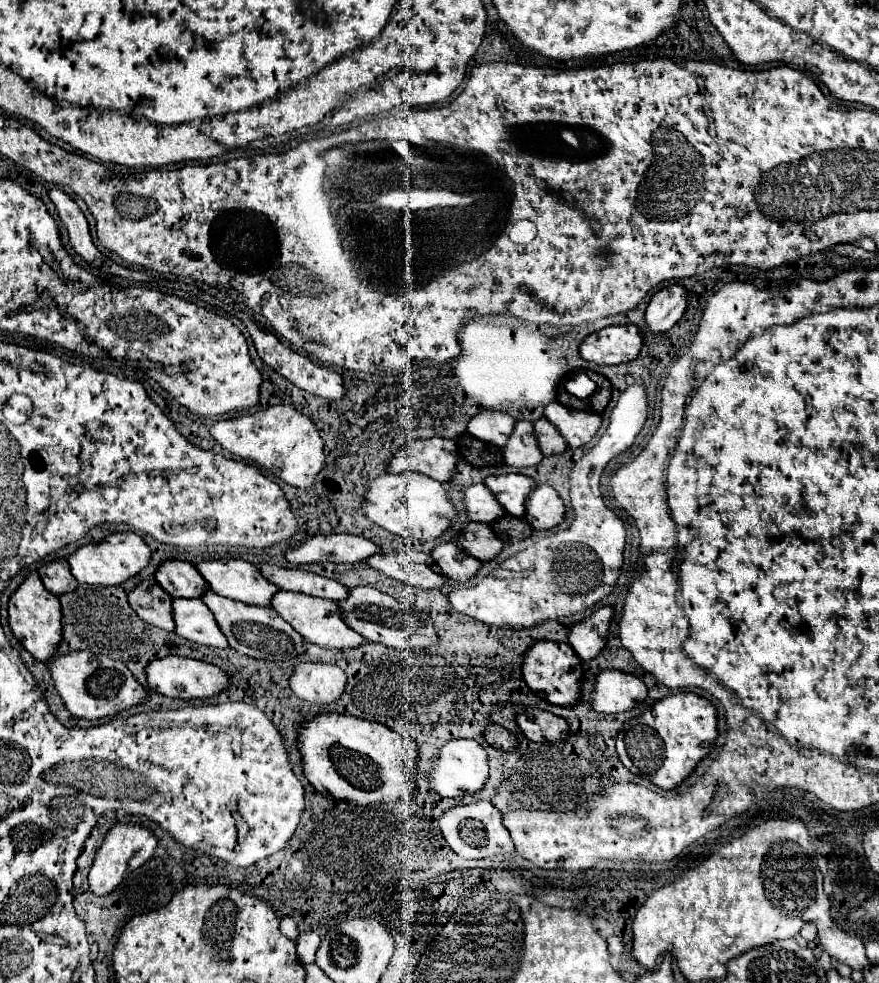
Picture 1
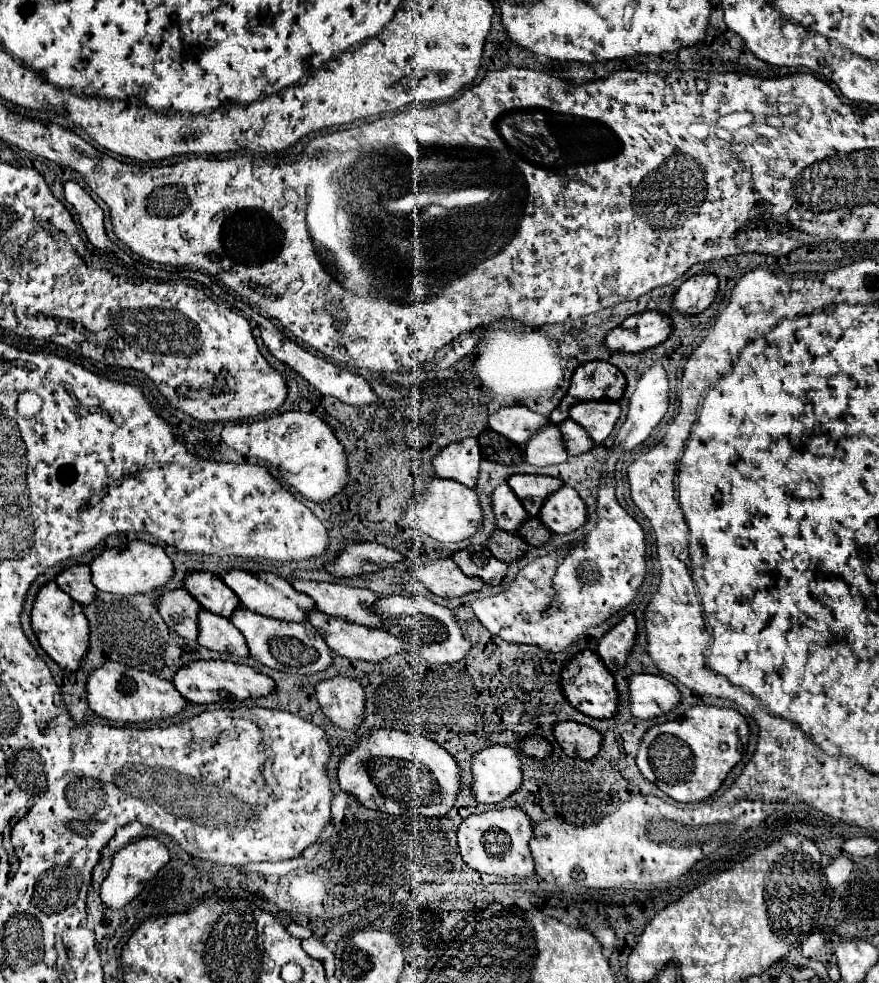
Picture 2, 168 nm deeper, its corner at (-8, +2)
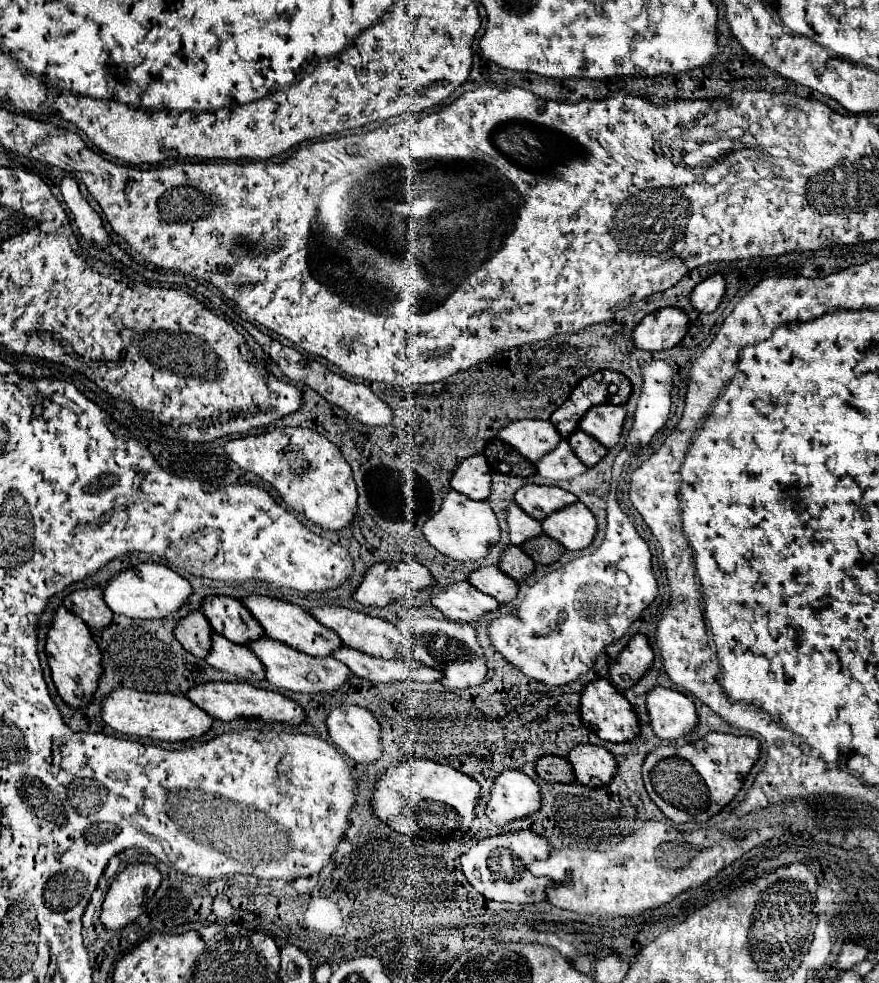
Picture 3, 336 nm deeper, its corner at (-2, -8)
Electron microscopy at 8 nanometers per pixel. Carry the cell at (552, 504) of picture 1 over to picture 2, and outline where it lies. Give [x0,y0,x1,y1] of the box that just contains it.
[539,485,587,533]

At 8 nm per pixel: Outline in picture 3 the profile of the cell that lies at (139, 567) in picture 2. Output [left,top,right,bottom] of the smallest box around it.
[103,563,193,619]

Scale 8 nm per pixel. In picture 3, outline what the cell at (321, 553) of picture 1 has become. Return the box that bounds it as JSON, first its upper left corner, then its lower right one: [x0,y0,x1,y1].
[353,561,437,607]

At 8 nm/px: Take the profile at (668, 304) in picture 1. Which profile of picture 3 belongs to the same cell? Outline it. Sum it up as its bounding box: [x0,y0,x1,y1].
[691,273,725,313]

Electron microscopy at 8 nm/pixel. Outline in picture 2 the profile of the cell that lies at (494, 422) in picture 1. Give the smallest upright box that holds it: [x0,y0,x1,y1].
[489,405,549,445]

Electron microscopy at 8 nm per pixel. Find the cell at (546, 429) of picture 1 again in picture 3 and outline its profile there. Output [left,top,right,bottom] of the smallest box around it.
[571,429,607,467]

